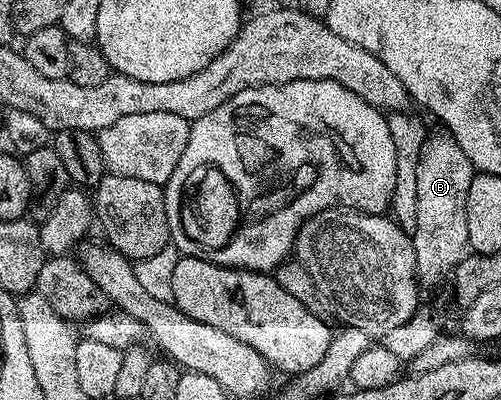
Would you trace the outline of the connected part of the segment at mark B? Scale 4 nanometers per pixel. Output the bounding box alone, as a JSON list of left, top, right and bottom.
[412,131,474,286]

